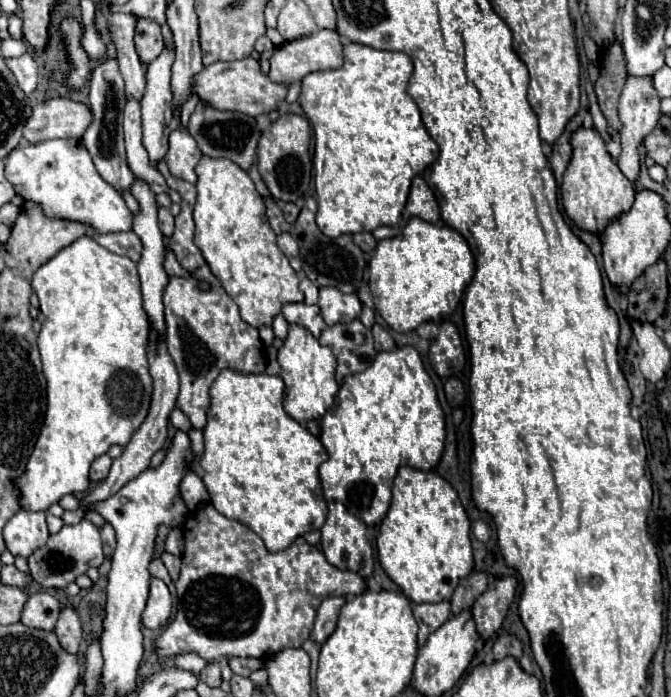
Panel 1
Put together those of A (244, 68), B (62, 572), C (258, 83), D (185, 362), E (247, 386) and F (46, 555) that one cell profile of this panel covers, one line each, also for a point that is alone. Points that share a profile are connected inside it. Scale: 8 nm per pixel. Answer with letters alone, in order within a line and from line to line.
A C
B F
D
E

